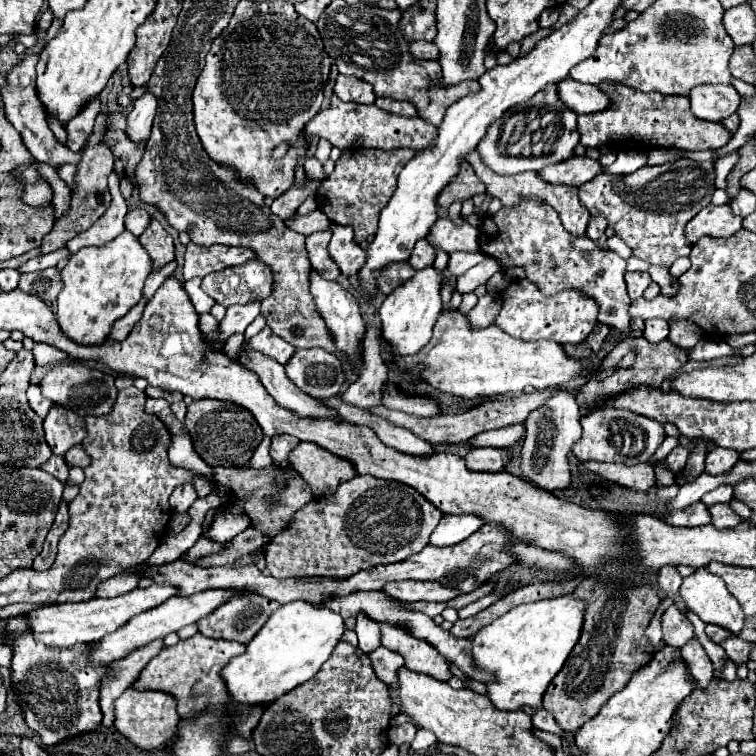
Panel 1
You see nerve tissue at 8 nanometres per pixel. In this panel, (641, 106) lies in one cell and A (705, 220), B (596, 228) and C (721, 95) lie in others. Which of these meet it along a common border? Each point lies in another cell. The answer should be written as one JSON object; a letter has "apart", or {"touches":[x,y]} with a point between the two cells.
{"A":"apart","B":"apart","C":{"touches":[698,117]}}

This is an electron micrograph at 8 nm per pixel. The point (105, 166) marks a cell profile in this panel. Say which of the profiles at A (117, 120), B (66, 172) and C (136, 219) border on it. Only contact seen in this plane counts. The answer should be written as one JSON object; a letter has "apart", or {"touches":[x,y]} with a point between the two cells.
{"A":{"touches":[112,152]},"B":{"touches":[74,177]},"C":"apart"}

